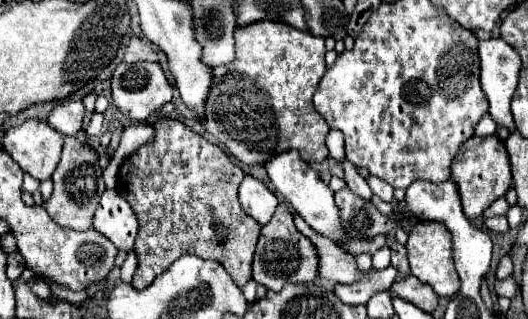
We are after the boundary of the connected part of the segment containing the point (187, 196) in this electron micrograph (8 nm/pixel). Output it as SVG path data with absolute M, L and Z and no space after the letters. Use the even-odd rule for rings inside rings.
M160 119L156 125L156 139L132 153L118 171L118 193L134 209L140 229L134 245L138 269L132 279L134 289L148 287L162 271L166 271L182 255L198 255L202 259L218 261L232 275L234 283L242 287L252 277L252 255L260 237L260 225L242 211L238 201L238 185L244 179L242 167L226 155L218 145L212 145L202 135L194 133L178 119Z

